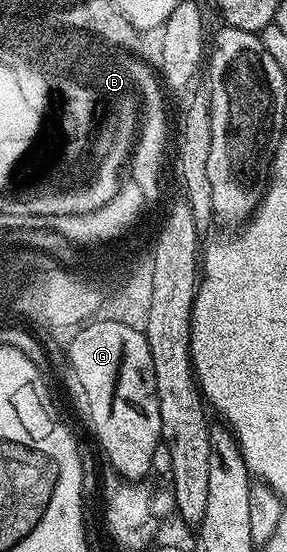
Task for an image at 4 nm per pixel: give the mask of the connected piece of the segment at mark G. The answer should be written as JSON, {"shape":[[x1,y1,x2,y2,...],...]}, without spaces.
{"shape":[[91,321,73,334,70,341,70,369,73,380,78,381,87,393,90,408,88,420,94,428,97,448,106,452,110,465,130,483,138,483,150,473,154,452,159,452,162,440,160,403,156,395,156,371,152,371,152,351,148,351,145,332,132,330,121,323]]}

